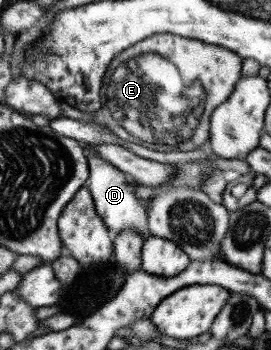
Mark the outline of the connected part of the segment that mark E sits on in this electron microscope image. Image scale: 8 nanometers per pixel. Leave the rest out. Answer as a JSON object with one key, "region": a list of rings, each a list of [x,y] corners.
{"region":[[[169,33],[145,37],[118,53],[108,64],[99,88],[101,105],[94,114],[119,139],[146,149],[169,152],[201,147],[205,153],[211,153],[208,145],[211,112],[231,95],[235,83],[241,79],[242,60],[236,54],[229,49]]]}

